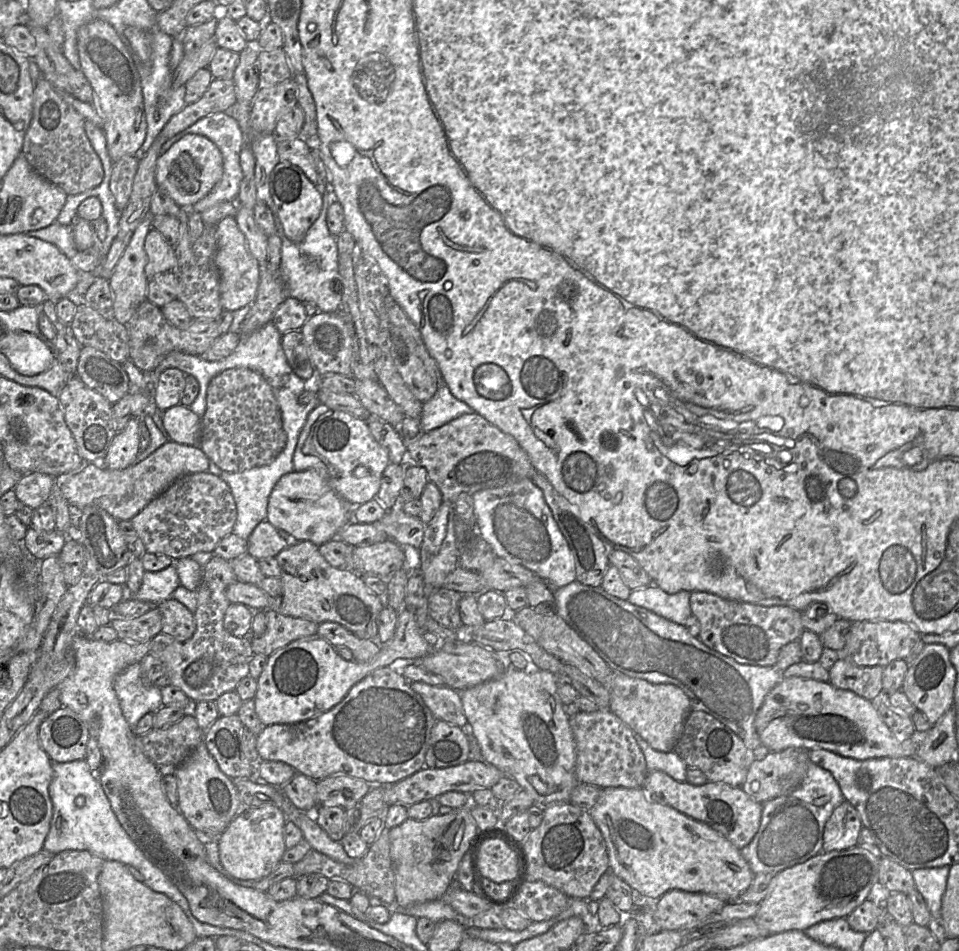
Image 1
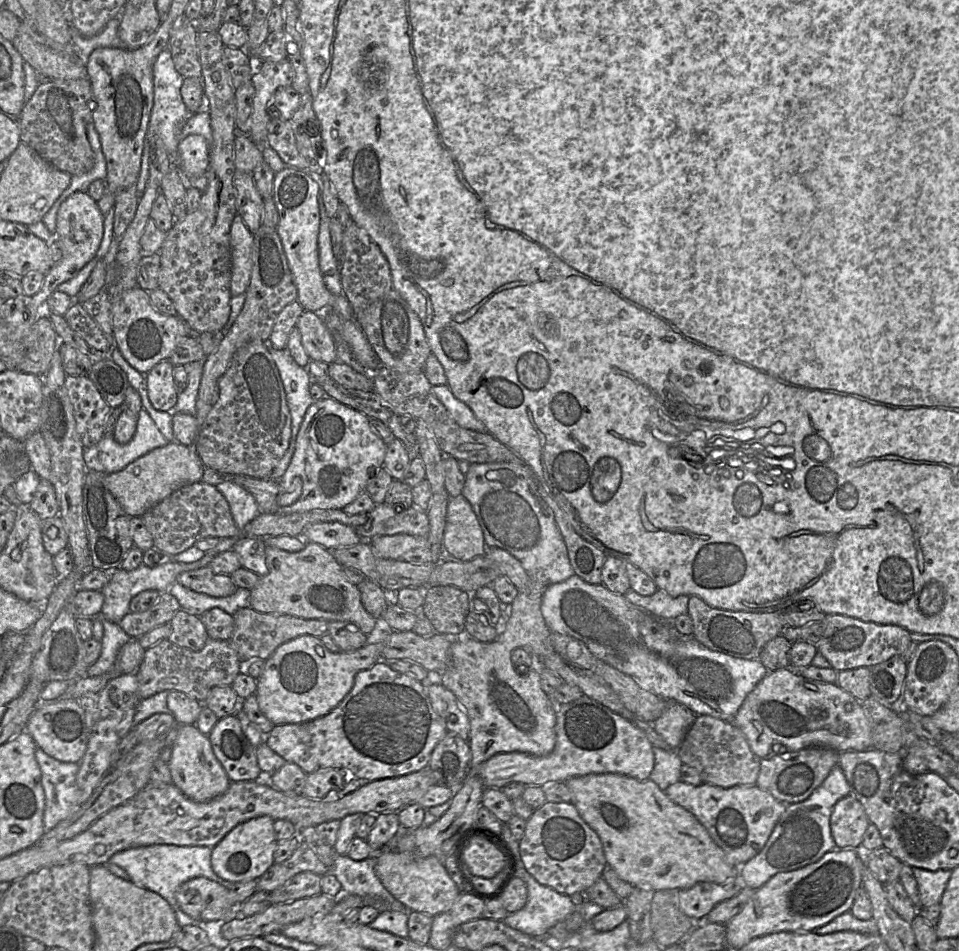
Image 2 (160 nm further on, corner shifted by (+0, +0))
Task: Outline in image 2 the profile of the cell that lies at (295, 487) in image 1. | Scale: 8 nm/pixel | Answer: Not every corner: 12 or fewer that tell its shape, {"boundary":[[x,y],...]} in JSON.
{"boundary":[[226,476],[248,490],[262,513],[278,513],[277,480]]}

